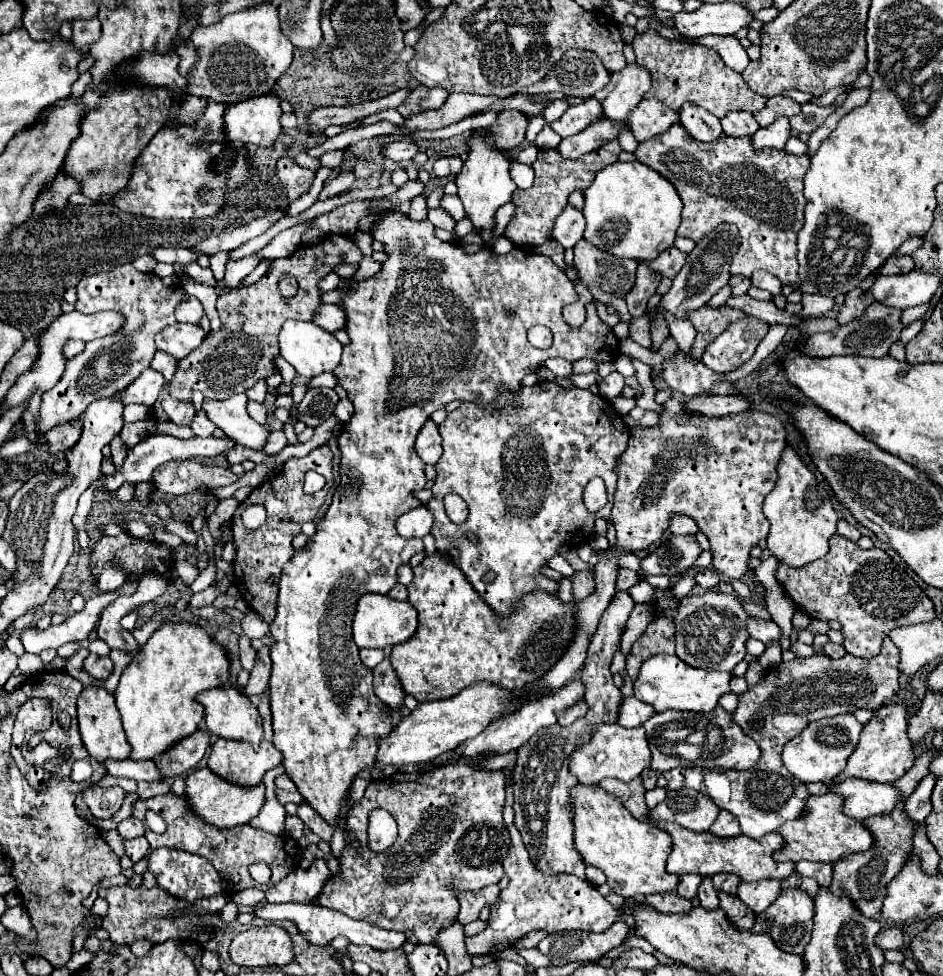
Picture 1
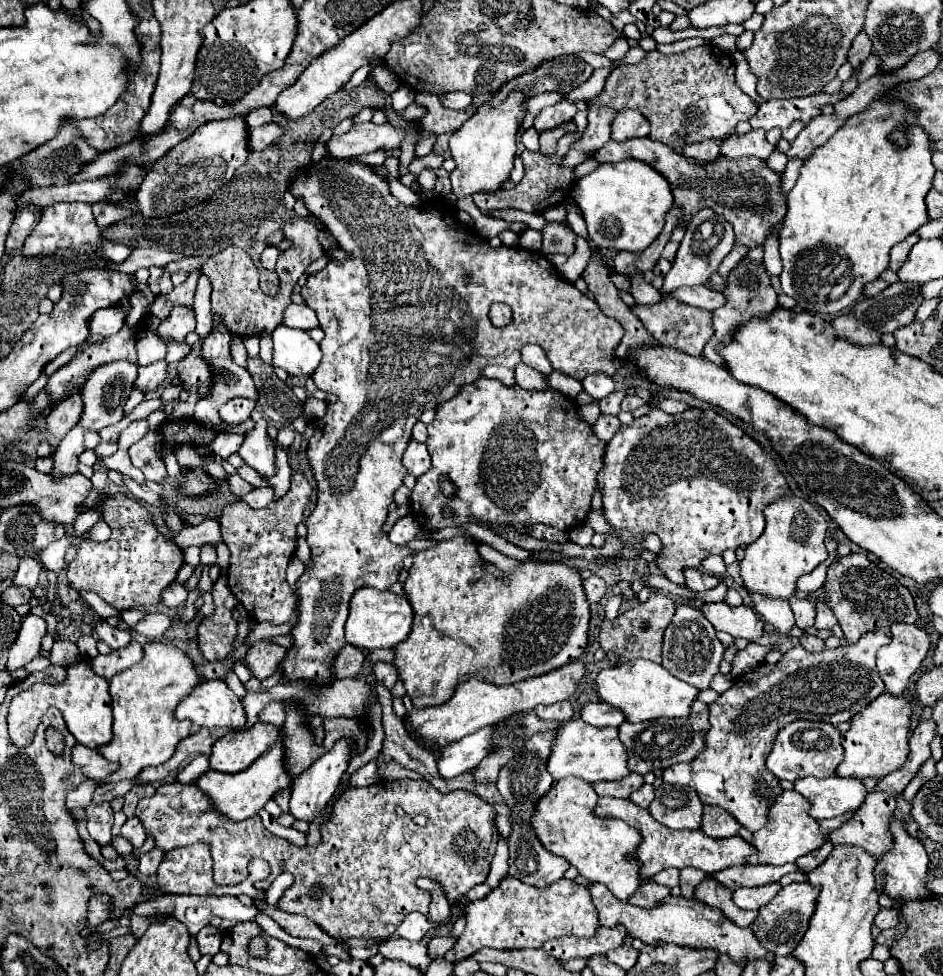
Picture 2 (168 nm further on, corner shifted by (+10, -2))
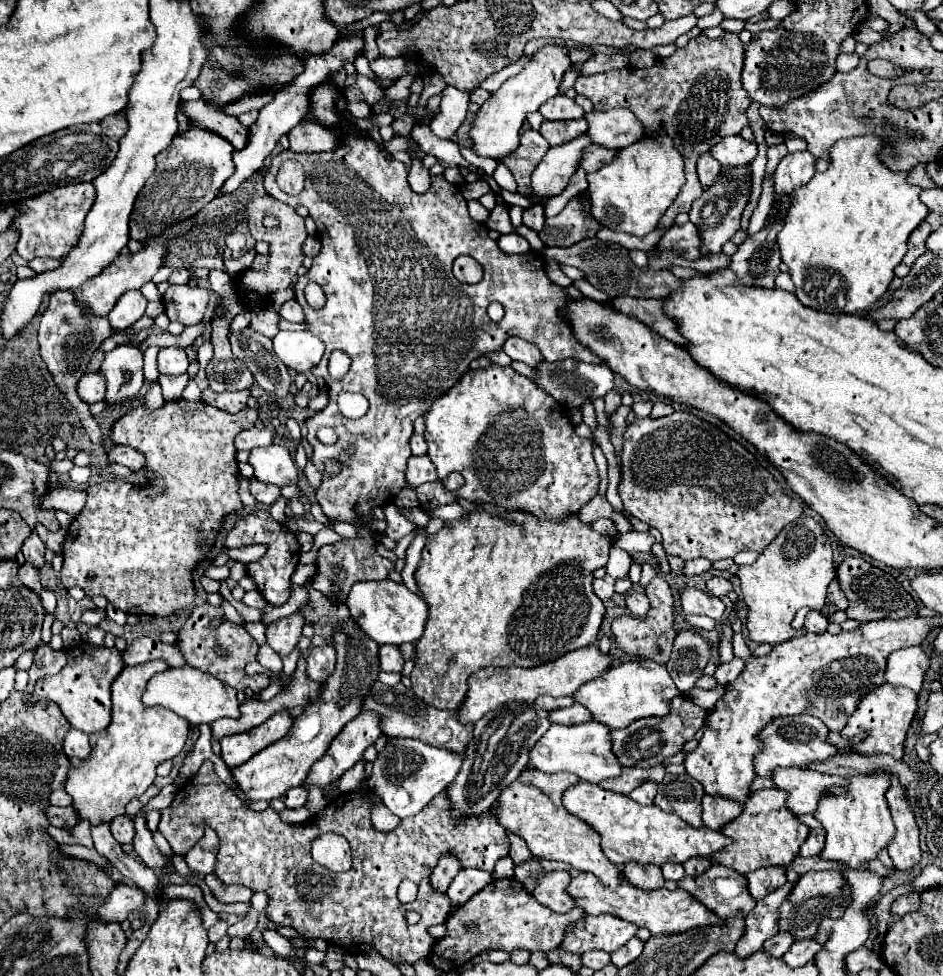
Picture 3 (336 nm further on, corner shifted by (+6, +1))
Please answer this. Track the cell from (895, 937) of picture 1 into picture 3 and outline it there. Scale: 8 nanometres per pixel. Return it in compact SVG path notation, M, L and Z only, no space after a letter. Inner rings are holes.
M910 894L910 896L898 898L890 906L890 914L894 914L894 916L906 916L910 912L916 912L918 908L920 908L920 894Z

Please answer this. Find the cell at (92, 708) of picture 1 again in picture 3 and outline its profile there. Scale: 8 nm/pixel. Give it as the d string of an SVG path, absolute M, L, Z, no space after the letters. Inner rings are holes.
M80 644L72 650L68 650L68 664L64 670L56 676L48 676L36 682L34 692L30 696L30 702L38 700L50 700L56 702L66 716L66 720L72 724L72 728L82 730L86 734L94 734L100 730L106 730L106 726L112 720L112 700L110 700L110 686L114 678L122 672L122 658L116 648L106 646L90 646Z

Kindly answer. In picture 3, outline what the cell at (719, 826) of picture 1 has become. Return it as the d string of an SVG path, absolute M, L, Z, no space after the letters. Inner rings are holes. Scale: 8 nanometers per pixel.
M704 796L702 800L702 822L706 828L712 830L722 830L728 822L732 822L740 812L742 804L740 802L730 802L728 798L714 798L714 796Z

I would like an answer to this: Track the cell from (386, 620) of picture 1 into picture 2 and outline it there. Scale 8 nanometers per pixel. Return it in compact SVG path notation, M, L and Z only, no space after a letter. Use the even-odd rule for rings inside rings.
M358 589L358 593L354 593L354 597L350 599L346 641L354 647L364 647L370 651L382 647L396 647L410 635L412 621L414 611L404 595L394 595L390 591L376 591L376 589Z

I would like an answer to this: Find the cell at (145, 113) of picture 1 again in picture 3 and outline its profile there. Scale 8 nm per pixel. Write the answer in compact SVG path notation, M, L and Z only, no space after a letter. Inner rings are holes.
M118 112L118 114L112 114L112 116L106 116L104 120L98 122L100 128L102 128L102 134L112 138L112 140L120 140L126 130L128 130L128 120L126 120L126 112Z

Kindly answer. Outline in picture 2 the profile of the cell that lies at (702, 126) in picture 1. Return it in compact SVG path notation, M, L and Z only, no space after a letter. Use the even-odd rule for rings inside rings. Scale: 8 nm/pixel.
M702 141L702 143L694 143L694 145L688 145L684 147L684 155L688 159L692 159L694 163L698 165L708 165L708 163L714 163L720 155L718 151L718 141Z

